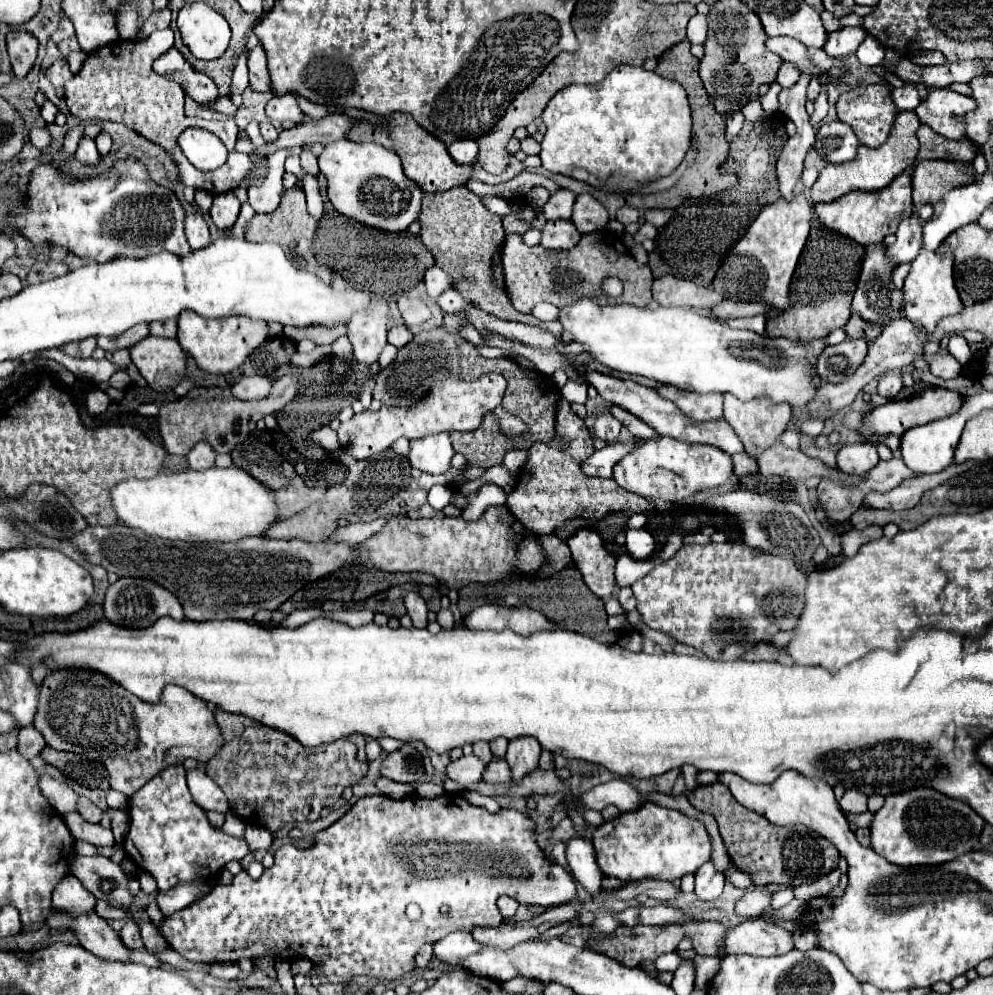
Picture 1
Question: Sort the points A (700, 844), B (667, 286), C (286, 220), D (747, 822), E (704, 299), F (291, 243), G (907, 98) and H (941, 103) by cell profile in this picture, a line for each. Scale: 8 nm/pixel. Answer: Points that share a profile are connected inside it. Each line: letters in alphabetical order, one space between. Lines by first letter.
A
B E
C F
D
G
H

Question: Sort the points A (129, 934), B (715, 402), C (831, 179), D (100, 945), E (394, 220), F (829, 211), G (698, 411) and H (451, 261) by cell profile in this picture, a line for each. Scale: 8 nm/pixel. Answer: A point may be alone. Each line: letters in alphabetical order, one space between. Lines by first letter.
A
B G
C
D
E
F
H

